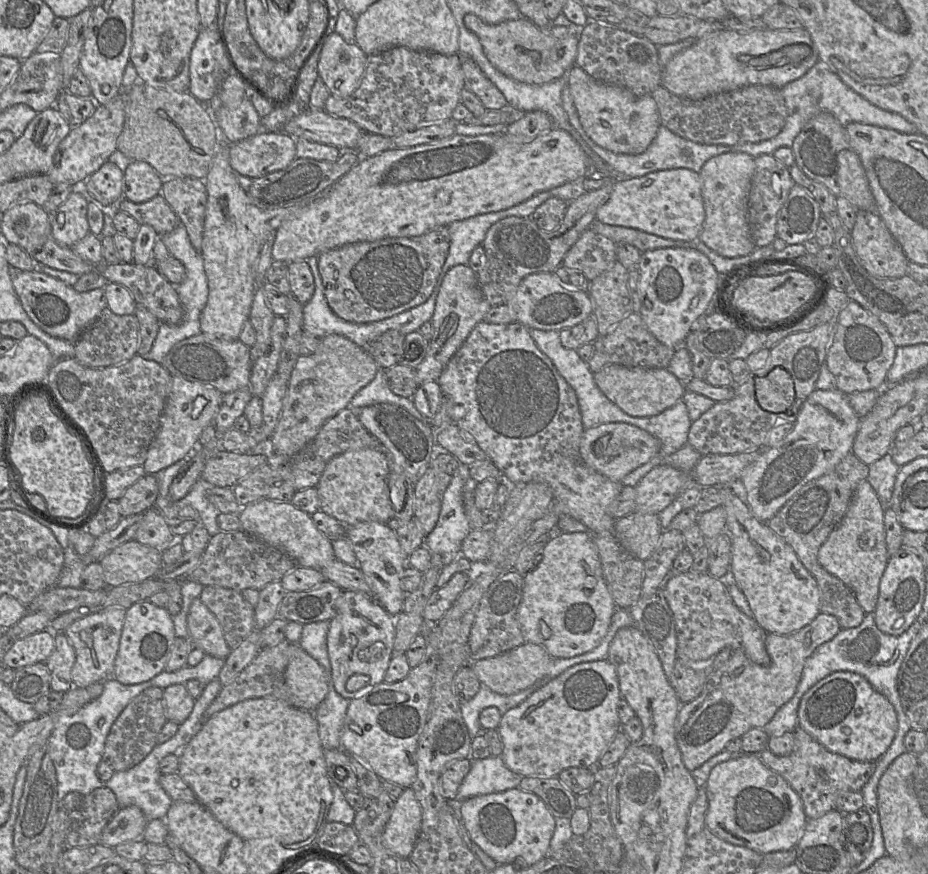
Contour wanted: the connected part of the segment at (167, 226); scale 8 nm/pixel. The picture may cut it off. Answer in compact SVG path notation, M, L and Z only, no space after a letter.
M162 194L143 203L134 203L122 198L111 210L120 210L131 215L140 225L152 226L158 236L171 232L180 223L177 214Z

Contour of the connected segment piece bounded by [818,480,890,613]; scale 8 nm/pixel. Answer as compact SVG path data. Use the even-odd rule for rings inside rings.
M867 480L861 482L845 516L818 551L820 565L854 592L858 603L866 613L874 613L876 610L880 581L890 559L884 516L884 506L872 485Z

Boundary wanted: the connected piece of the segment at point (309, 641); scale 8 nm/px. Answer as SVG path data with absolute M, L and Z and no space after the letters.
M330 621L314 622L303 626L298 645L314 658L331 675L331 663L327 650L327 633Z

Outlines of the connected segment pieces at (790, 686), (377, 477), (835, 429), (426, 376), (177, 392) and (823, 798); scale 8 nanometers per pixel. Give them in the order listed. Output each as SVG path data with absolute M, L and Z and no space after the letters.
M819 613L803 628L788 635L768 633L765 647L771 662L762 666L752 662L742 649L733 650L730 658L708 678L701 694L693 701L682 704L675 723L675 735L685 767L694 771L706 761L725 750L726 745L741 738L753 728L764 728L776 712L796 693L805 661L822 644L832 640L841 630L837 618L831 614Z
M364 448L335 456L326 465L316 486L320 511L335 518L345 527L365 522L387 524L393 518L388 497L390 472L391 462L379 448Z
M815 389L810 393L800 407L792 431L777 446L764 449L739 479L739 484L745 491L745 500L753 515L767 523L803 485L830 472L852 453L860 419L849 404L847 394L837 389Z
M468 264L456 265L448 270L436 299L432 316L434 333L429 343L429 349L422 363L416 367L416 379L419 386L431 381L438 382L448 362L462 346L473 328L483 320L490 307L491 305L480 290L476 273Z
M172 377L170 392L159 420L158 431L152 440L143 464L146 474L156 474L183 459L198 447L202 431L214 423L222 394L211 386Z
M800 727L796 728L794 735L795 745L790 755L778 756L765 749L759 757L764 765L786 780L800 796L808 820L835 810L840 795L860 792L874 773L876 762L856 761L830 752Z

